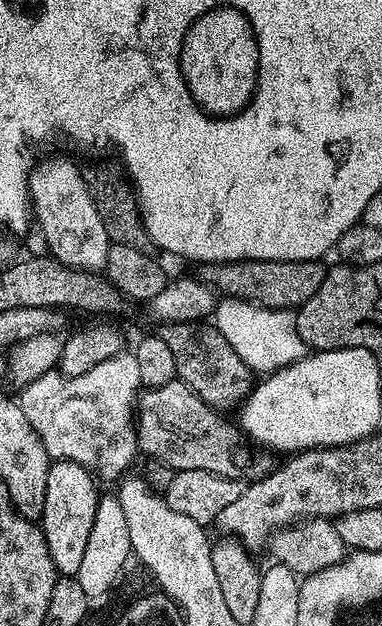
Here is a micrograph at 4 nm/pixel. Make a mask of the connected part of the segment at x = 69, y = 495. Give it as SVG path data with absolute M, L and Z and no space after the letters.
M66 459L50 462L47 473L47 491L43 501L43 513L39 520L41 532L45 535L51 561L58 576L76 576L83 552L87 549L87 537L91 537L91 525L95 521L95 509L99 491L93 488L95 479L77 463Z

